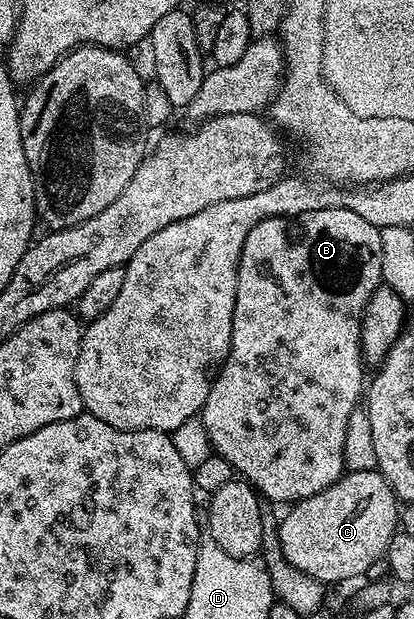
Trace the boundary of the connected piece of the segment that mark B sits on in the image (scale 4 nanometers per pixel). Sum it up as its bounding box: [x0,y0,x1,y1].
[201,209,383,504]

